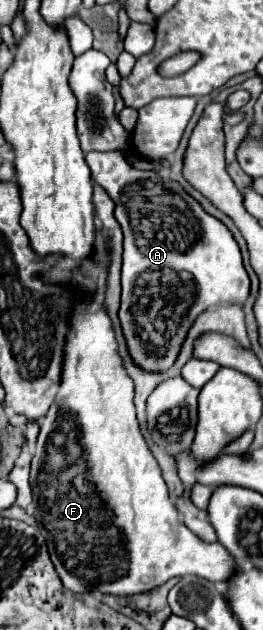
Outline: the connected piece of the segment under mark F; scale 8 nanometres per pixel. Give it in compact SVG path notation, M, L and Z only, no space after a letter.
M84 300L72 314L72 332L64 348L62 384L56 394L54 420L40 424L36 454L30 466L34 516L46 538L52 562L64 586L72 592L92 588L102 594L130 596L152 590L174 576L200 576L210 582L228 582L236 574L236 562L218 542L206 544L180 520L170 502L158 462L146 446L134 410L134 384L122 368L118 344L102 300Z

